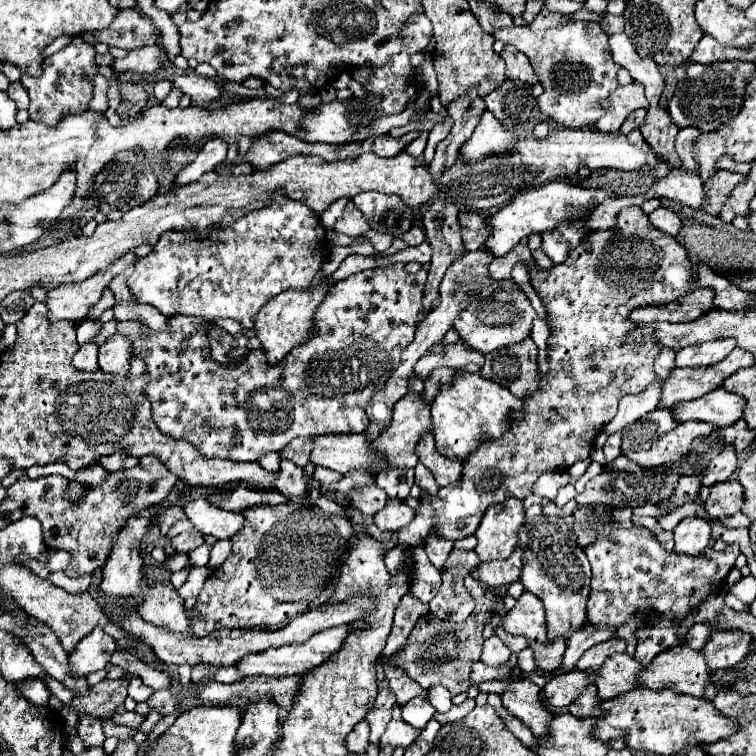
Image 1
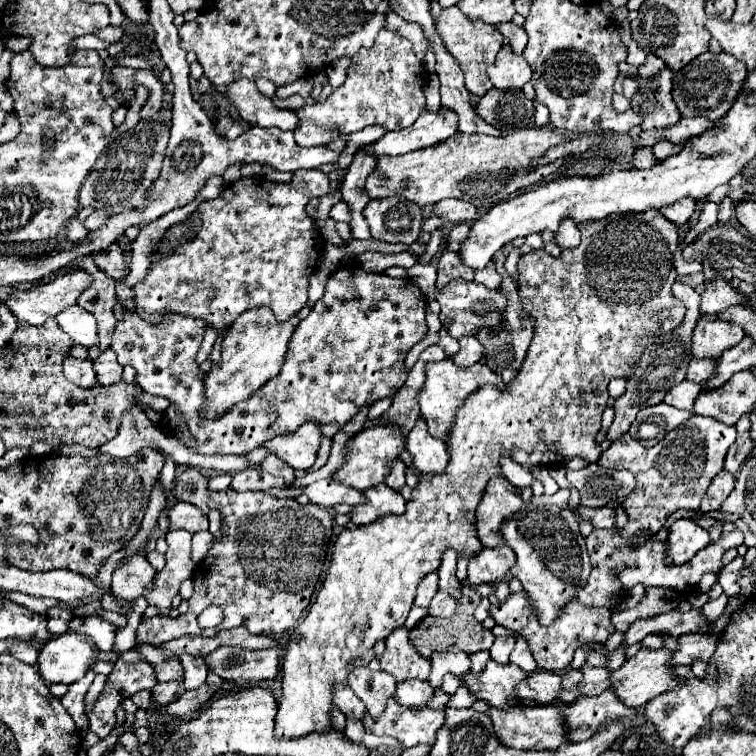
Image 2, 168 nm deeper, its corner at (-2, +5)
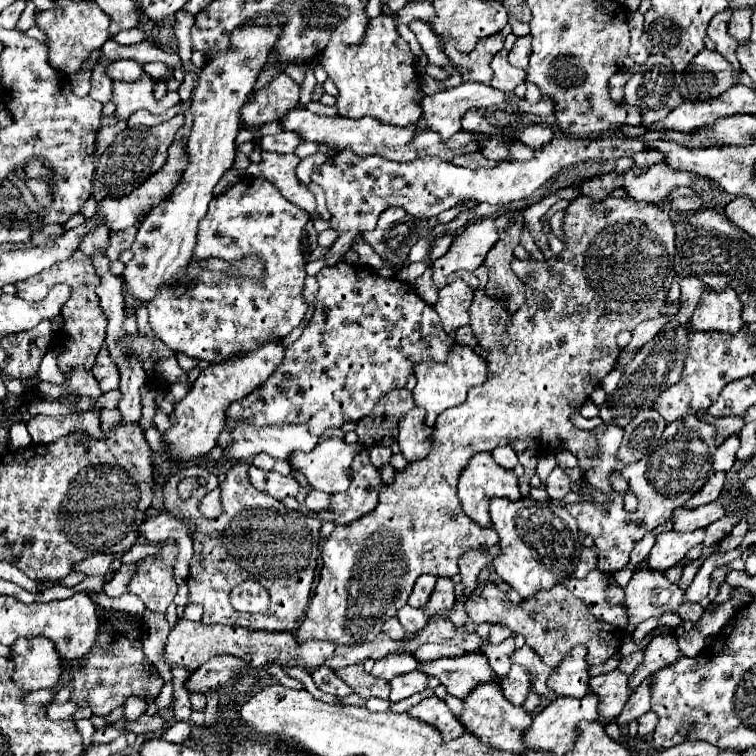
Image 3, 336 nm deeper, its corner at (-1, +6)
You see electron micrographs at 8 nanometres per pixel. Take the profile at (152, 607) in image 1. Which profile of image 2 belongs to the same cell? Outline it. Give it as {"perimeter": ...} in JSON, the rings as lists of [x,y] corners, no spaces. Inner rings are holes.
{"perimeter":[[[141,554],[125,556],[113,572],[111,592],[117,598],[135,600],[135,596],[141,596],[143,590],[151,586],[153,576],[155,576],[155,570],[151,568],[145,556]]]}

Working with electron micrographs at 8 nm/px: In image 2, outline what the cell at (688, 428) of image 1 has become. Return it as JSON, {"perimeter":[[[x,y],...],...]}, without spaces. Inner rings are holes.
{"perimeter":[[[697,414],[671,430],[653,448],[645,448],[629,434],[617,438],[611,448],[601,454],[599,464],[607,470],[629,470],[637,480],[635,490],[623,502],[623,510],[627,512],[629,522],[623,528],[617,528],[619,536],[623,536],[627,544],[635,548],[637,532],[645,532],[649,536],[657,534],[663,528],[667,516],[671,516],[675,510],[697,510],[713,476],[723,470],[725,454],[735,438],[735,426],[727,426],[719,420]]]}

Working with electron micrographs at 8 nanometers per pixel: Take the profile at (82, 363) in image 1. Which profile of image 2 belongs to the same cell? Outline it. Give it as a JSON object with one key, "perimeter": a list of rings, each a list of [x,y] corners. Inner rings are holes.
{"perimeter":[[[65,358],[63,360],[63,374],[67,376],[67,380],[71,380],[73,384],[77,384],[81,388],[97,386],[97,378],[95,378],[95,370],[93,370],[91,360]]]}

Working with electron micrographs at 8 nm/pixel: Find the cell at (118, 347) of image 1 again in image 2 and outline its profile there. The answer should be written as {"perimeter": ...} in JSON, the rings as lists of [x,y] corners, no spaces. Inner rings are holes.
{"perimeter":[[[107,348],[95,362],[95,372],[97,372],[97,380],[101,386],[111,386],[111,384],[117,384],[121,380],[121,374],[123,374],[123,366],[119,366],[117,358],[115,358],[115,352],[111,348]]]}

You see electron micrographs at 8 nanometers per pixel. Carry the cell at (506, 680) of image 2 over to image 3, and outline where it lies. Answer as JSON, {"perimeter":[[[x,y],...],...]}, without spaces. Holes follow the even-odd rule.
{"perimeter":[[[480,651],[466,653],[454,659],[438,659],[428,665],[418,665],[418,671],[438,677],[448,693],[460,699],[466,699],[482,681],[498,683],[498,677],[494,677],[494,671],[486,661],[486,655]]]}

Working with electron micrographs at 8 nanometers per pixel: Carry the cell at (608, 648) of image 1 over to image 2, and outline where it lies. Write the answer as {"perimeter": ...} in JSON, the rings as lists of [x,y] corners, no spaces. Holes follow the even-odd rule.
{"perimeter":[[[693,608],[689,612],[679,612],[671,610],[665,614],[659,614],[655,618],[639,620],[631,624],[631,630],[625,634],[625,644],[637,644],[641,642],[647,634],[663,634],[663,636],[681,636],[689,632],[699,632],[705,630],[707,618],[701,614],[701,610]]]}

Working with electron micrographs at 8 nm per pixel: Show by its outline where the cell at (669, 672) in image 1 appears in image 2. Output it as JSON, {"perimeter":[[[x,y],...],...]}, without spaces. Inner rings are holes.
{"perimeter":[[[641,648],[635,656],[627,658],[619,670],[611,672],[611,688],[625,702],[625,706],[633,706],[633,708],[645,706],[651,698],[655,698],[667,690],[675,690],[675,686],[679,686],[679,678],[675,678],[671,668],[667,666],[669,658],[671,658],[671,650],[667,650],[667,648],[659,648],[659,650]]]}

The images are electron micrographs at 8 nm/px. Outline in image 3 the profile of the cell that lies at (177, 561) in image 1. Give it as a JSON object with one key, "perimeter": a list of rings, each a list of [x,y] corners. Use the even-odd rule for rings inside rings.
{"perimeter":[[[126,563],[126,565],[122,565],[114,573],[114,577],[104,583],[104,593],[108,597],[120,597],[120,595],[124,595],[126,587],[128,587],[128,579],[136,573],[136,569],[138,569],[138,563]]]}

